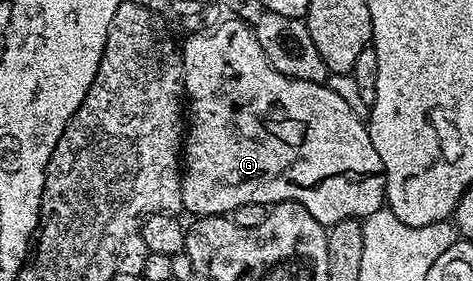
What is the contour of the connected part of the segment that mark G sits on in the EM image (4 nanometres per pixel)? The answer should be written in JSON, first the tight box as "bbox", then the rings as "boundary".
{"bbox":[181,18,385,226],"boundary":[[[238,18],[227,22],[223,26],[206,31],[206,36],[193,36],[181,48],[181,61],[185,64],[185,94],[187,97],[187,135],[183,140],[183,171],[181,173],[181,193],[183,194],[183,202],[185,203],[184,211],[186,213],[193,212],[194,217],[199,216],[223,216],[232,214],[237,207],[247,206],[249,203],[261,203],[268,206],[278,204],[281,200],[294,200],[303,206],[307,206],[311,218],[315,218],[320,224],[326,226],[339,222],[340,220],[348,220],[350,218],[364,218],[375,214],[385,204],[385,173],[383,172],[383,162],[379,158],[379,150],[375,150],[375,142],[371,142],[371,134],[369,133],[366,121],[355,114],[355,110],[351,110],[351,106],[347,106],[347,102],[343,102],[343,98],[339,98],[339,94],[335,94],[335,90],[329,88],[328,83],[316,84],[315,82],[303,82],[302,80],[292,80],[283,74],[279,74],[279,70],[275,70],[271,66],[271,62],[267,58],[267,54],[263,54],[263,46],[259,46],[259,38],[253,32],[252,27],[243,22],[244,19]]]}

